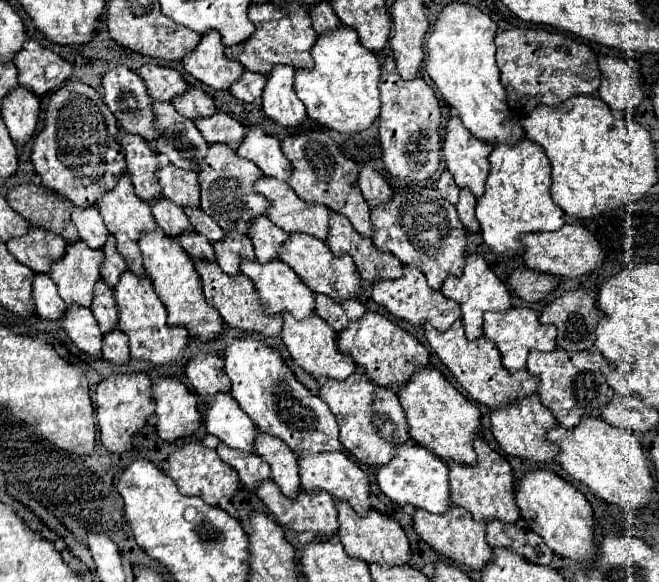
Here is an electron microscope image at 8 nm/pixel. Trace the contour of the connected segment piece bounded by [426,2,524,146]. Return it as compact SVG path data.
M452 2L442 8L438 14L434 32L428 36L426 48L428 48L428 62L426 62L426 72L440 90L442 98L450 108L454 108L462 120L462 124L480 140L486 140L490 144L508 144L514 146L524 138L524 130L520 126L518 118L512 118L512 112L506 102L506 90L500 82L500 70L496 66L496 46L494 46L494 34L496 34L496 22L480 12L472 4L460 4Z

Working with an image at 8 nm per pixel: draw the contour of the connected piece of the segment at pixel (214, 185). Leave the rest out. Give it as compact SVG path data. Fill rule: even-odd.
M212 144L206 156L206 166L200 172L200 188L202 188L202 210L218 222L218 226L226 230L238 230L248 236L248 226L254 218L266 216L270 202L254 190L254 182L262 178L258 166L250 160L238 158L236 152L224 144Z

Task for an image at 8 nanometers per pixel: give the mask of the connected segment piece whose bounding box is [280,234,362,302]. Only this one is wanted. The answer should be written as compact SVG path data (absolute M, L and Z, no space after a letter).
M290 234L290 238L286 240L286 244L280 250L280 258L316 294L326 294L326 296L330 296L332 300L338 300L338 302L358 298L362 294L362 290L360 290L360 274L358 274L358 270L356 270L356 266L352 262L352 258L346 256L346 254L340 256L340 258L334 256L330 252L330 248L322 240L318 240L314 236Z

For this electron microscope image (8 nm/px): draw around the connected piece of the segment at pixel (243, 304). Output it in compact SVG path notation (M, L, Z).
M204 260L196 262L196 272L202 280L202 290L204 290L206 302L210 302L210 306L220 312L220 316L224 318L224 322L230 328L236 328L236 330L242 330L242 332L264 334L268 338L280 338L280 332L282 332L282 326L284 326L282 316L270 318L270 316L264 314L264 308L258 304L258 292L254 290L254 284L244 274L238 274L238 278L232 278L232 276L224 274L218 264L204 262Z

